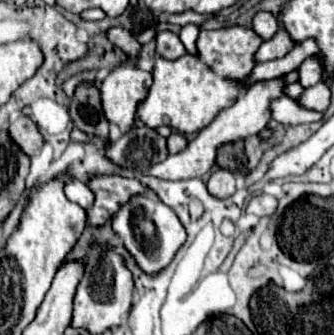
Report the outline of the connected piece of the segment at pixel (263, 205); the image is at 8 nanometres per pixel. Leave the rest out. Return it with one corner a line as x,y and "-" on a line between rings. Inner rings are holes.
255,195
247,205
247,213
253,213
257,217
271,217
275,209
277,209
277,199
271,195

